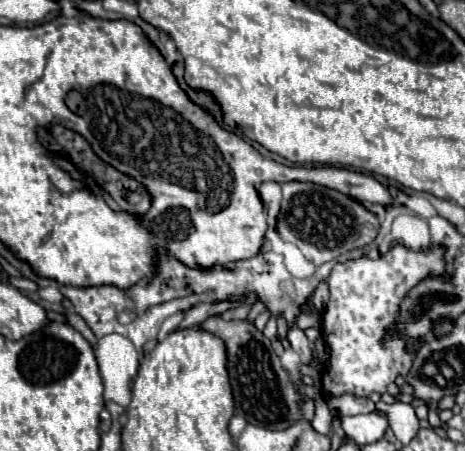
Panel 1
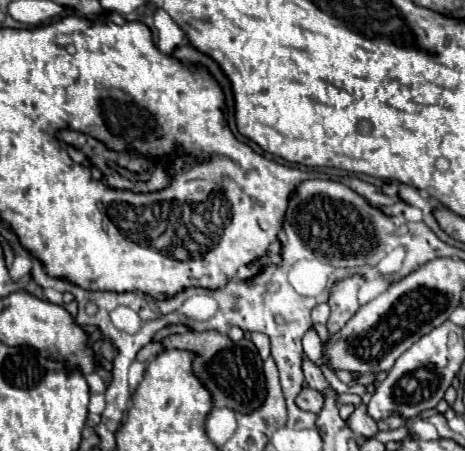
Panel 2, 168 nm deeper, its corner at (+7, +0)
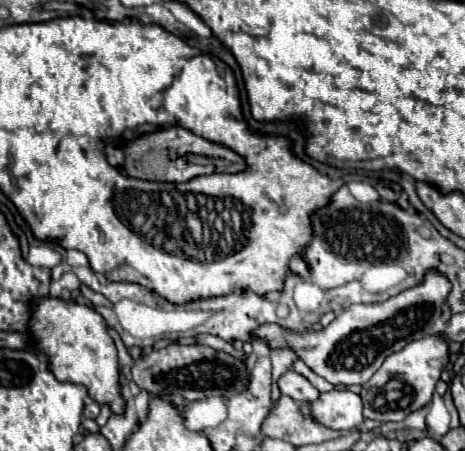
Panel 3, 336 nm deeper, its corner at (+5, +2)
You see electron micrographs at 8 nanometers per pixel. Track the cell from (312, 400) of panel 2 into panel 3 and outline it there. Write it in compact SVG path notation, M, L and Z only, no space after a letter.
M288 370L278 378L278 388L298 404L302 404L302 400L314 400L314 396L318 396L318 390L308 382L308 378L294 370Z

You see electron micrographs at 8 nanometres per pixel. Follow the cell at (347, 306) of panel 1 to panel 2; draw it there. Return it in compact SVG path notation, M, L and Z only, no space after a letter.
M352 274L348 278L336 280L332 290L330 290L330 298L328 304L332 308L332 314L326 322L328 332L336 334L360 308L358 302L358 288L364 284L364 276L362 274Z

